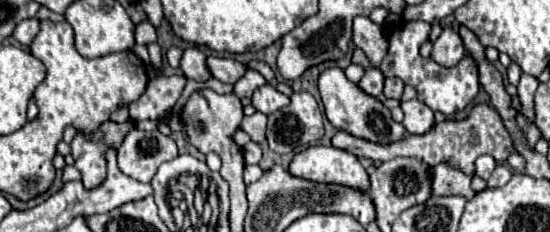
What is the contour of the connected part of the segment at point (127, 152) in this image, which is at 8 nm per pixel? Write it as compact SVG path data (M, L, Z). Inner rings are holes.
M130 130L118 148L118 168L138 182L150 182L158 166L172 160L176 154L178 150L174 140L158 130Z

